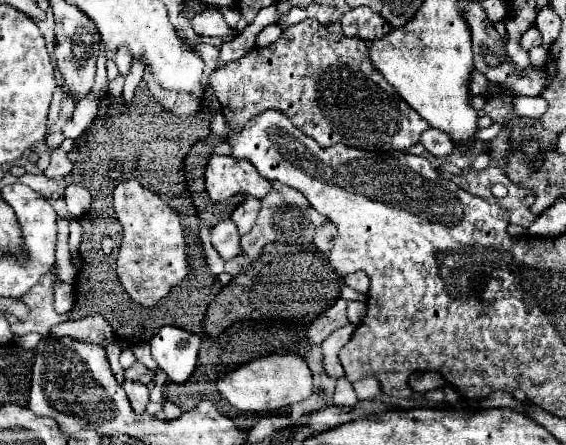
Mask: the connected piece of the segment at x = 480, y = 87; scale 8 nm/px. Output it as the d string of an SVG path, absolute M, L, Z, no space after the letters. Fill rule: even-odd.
M474 68L474 72L470 74L470 82L468 82L468 90L470 90L470 96L482 96L486 94L488 90L488 80Z

